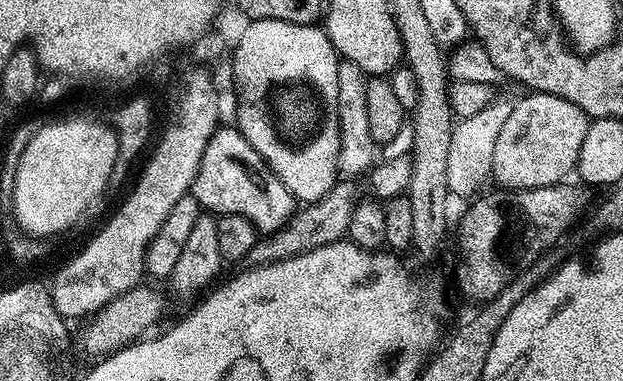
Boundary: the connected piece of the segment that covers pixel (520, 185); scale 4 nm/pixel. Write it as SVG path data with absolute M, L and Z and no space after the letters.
M524 93L524 98L512 105L509 118L501 127L494 145L491 178L504 190L532 190L560 185L572 177L577 164L577 152L585 140L586 112L561 100L561 96Z

